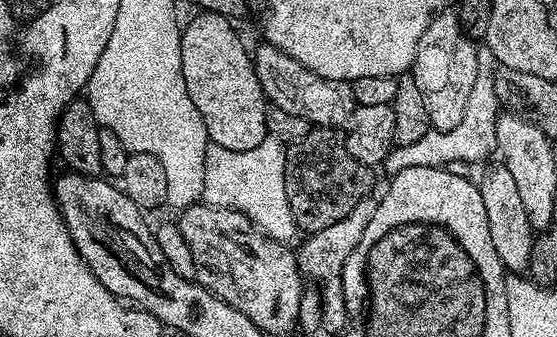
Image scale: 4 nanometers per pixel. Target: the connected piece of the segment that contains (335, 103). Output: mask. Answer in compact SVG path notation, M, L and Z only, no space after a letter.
M262 43L258 50L254 49L252 60L270 105L280 107L280 111L288 111L288 115L300 115L300 119L310 122L314 127L349 126L356 108L353 84L324 79L269 43Z

